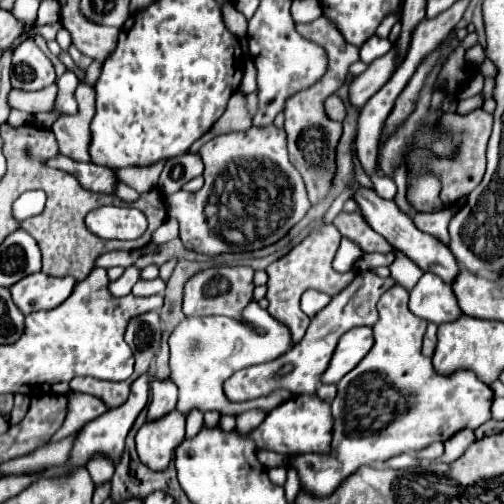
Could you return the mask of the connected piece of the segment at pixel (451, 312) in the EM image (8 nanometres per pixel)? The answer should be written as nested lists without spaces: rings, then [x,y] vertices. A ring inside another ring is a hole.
[[[425,272],[409,290],[409,310],[435,324],[451,322],[461,316],[461,308],[457,306],[451,286],[431,272]]]

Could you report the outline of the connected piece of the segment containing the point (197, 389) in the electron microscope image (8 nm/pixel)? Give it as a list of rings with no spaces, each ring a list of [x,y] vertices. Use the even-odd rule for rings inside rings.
[[[257,302],[245,306],[241,316],[243,316],[241,322],[233,322],[233,318],[225,318],[225,316],[185,318],[169,336],[171,380],[179,388],[177,408],[181,412],[189,414],[191,408],[199,408],[203,412],[219,410],[221,414],[235,414],[235,416],[251,408],[263,408],[269,412],[291,398],[287,390],[277,390],[269,396],[253,398],[249,402],[231,402],[223,394],[225,378],[233,376],[237,370],[245,366],[273,360],[293,346],[289,338],[289,330],[281,322],[277,322],[267,310],[263,310]],[[257,328],[263,328],[265,334],[257,334]]]

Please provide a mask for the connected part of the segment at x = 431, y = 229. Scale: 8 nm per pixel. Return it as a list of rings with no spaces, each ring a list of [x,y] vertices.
[[[467,196],[459,198],[455,204],[439,210],[439,212],[417,212],[413,216],[413,222],[415,226],[421,230],[421,232],[427,232],[431,236],[435,236],[437,240],[441,240],[443,244],[449,244],[449,232],[447,232],[447,226],[449,226],[449,220],[461,210],[461,206],[467,202]]]

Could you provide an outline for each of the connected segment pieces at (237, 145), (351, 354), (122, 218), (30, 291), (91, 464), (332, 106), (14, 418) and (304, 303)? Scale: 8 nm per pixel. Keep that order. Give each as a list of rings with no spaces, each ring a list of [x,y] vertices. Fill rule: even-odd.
[[[251,126],[245,132],[229,132],[209,140],[199,150],[205,162],[205,184],[199,192],[175,192],[165,198],[165,208],[169,216],[179,222],[179,236],[185,248],[203,254],[223,254],[223,252],[247,252],[259,250],[283,238],[291,226],[295,226],[311,202],[297,168],[291,166],[287,154],[287,134],[277,126]]]
[[[357,326],[349,330],[345,336],[341,336],[335,354],[329,362],[329,368],[325,370],[321,382],[323,384],[337,384],[347,372],[351,372],[365,354],[373,348],[373,328]]]
[[[101,206],[85,216],[85,226],[99,238],[139,238],[147,230],[147,218],[133,206]]]
[[[45,272],[29,274],[11,286],[11,296],[23,314],[37,310],[51,310],[59,306],[71,292],[75,280],[71,276],[55,278]]]
[[[95,454],[89,462],[87,462],[87,470],[93,478],[95,484],[101,484],[105,480],[109,480],[113,476],[115,470],[115,462],[111,458],[107,458],[105,454]]]
[[[333,94],[333,96],[329,96],[329,98],[325,100],[325,114],[329,114],[329,118],[333,118],[333,120],[341,122],[341,120],[345,118],[345,112],[347,112],[345,102],[343,102],[343,100],[339,100],[335,94]]]
[[[15,394],[15,406],[13,406],[13,412],[11,412],[11,420],[9,422],[11,424],[21,422],[25,418],[27,410],[29,410],[29,398],[23,396],[23,394]]]
[[[307,290],[301,296],[301,310],[311,318],[321,308],[325,308],[325,304],[329,304],[329,300],[331,300],[329,294],[323,294],[323,292],[317,292],[317,290]]]

